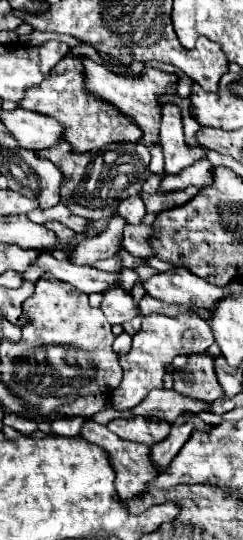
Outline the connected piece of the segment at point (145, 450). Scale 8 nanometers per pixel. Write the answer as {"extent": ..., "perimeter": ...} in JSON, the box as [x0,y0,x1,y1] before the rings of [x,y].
{"extent":[80,420,158,512],"perimeter":[[[86,420],[86,422],[84,422],[80,438],[86,440],[86,442],[90,442],[90,444],[100,446],[100,448],[108,454],[110,464],[112,464],[112,468],[114,468],[114,472],[116,472],[114,484],[116,484],[118,496],[126,502],[126,506],[128,506],[130,512],[144,512],[146,508],[158,504],[154,496],[142,496],[142,494],[144,494],[144,486],[148,484],[148,480],[152,480],[152,478],[158,474],[158,468],[154,468],[154,466],[150,464],[150,456],[148,456],[148,454],[150,454],[150,448],[148,448],[146,444],[136,444],[136,442],[122,440],[122,438],[114,436],[106,426],[96,424],[96,422],[92,422],[92,420]]]}

